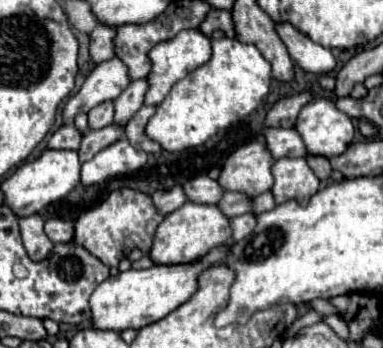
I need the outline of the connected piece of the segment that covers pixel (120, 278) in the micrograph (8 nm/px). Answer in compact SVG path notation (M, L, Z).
M222 245L214 251L210 251L206 257L202 257L196 263L186 263L186 265L152 265L150 269L142 271L124 271L118 273L116 277L108 277L98 285L98 289L90 295L90 309L92 309L92 327L94 329L114 329L114 331L124 331L124 329L142 329L150 323L160 321L166 317L170 311L186 303L194 291L198 289L198 275L214 265L220 263L228 253L228 247Z

